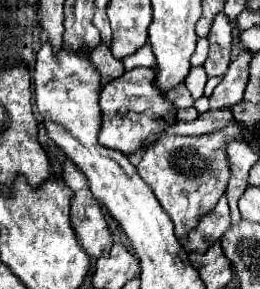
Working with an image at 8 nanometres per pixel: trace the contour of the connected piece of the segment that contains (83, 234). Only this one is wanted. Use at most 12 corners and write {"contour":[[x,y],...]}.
{"contour":[[64,163],[72,189],[70,223],[80,247],[106,257],[112,235],[84,175]]}

